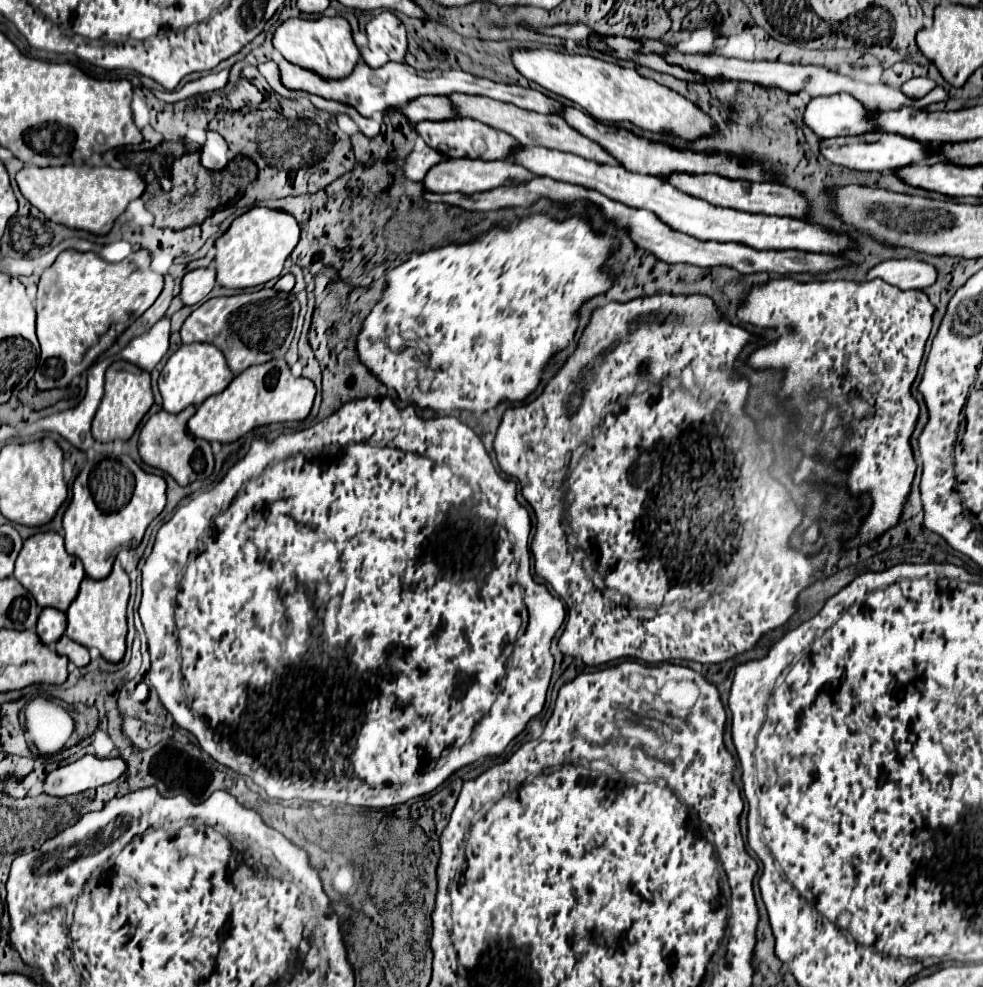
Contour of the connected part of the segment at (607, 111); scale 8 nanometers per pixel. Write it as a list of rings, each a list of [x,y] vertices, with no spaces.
[[[548,48],[514,50],[512,62],[524,78],[582,106],[590,116],[594,116],[600,122],[628,120],[640,126],[642,130],[650,130],[650,132],[670,130],[676,136],[682,136],[686,140],[696,140],[700,136],[714,134],[714,124],[710,116],[706,116],[698,106],[694,106],[674,90],[664,88],[658,82],[640,76],[636,70],[622,68],[602,58],[580,56],[580,54],[572,56],[572,54],[554,52]]]

